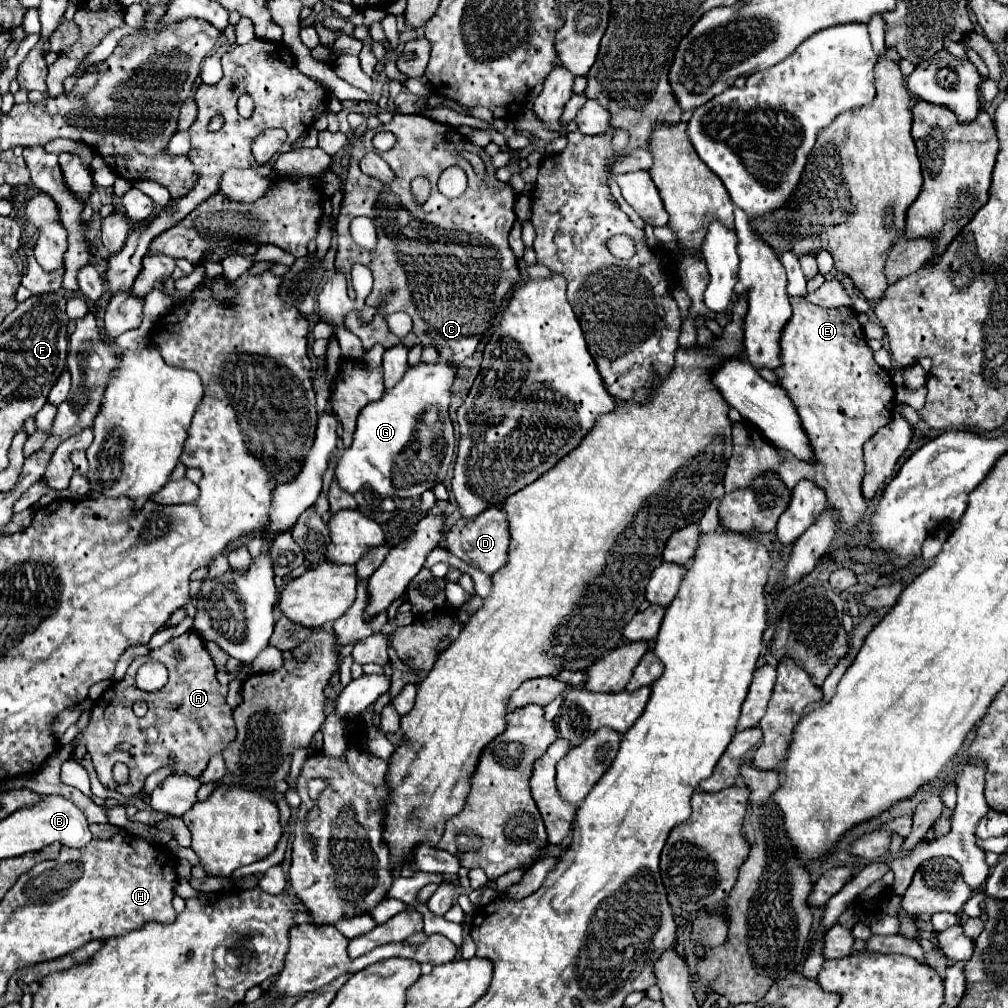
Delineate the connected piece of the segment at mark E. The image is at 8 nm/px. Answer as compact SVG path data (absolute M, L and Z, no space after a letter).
M791 298L793 318L783 330L781 336L781 360L783 364L775 370L781 378L781 386L789 392L791 400L797 406L797 412L803 420L803 428L811 438L811 446L815 452L817 462L807 464L797 460L785 450L777 450L771 446L757 428L735 422L733 424L733 452L725 472L725 492L733 492L737 488L745 488L751 484L753 476L761 472L777 472L779 478L789 486L795 488L799 480L813 480L819 488L827 494L827 506L833 508L839 516L839 524L843 534L853 534L857 524L867 512L867 502L861 494L861 480L863 480L863 444L885 424L889 424L895 408L895 384L887 370L883 370L873 360L873 350L867 346L865 332L857 322L857 314L849 308L821 308L809 304L805 298Z

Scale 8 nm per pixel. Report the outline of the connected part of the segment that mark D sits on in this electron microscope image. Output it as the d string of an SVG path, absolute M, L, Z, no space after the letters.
M501 506L487 508L481 516L473 520L459 520L449 532L447 532L447 550L471 564L473 568L479 568L487 576L497 572L507 562L507 550L509 550L509 522Z

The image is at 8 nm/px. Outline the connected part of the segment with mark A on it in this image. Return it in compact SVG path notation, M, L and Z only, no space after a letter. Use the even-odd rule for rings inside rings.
M189 630L165 646L151 650L147 656L133 660L129 670L139 670L147 660L159 660L169 670L169 682L159 692L139 692L135 688L135 676L127 674L121 682L115 682L111 688L103 692L103 696L95 702L91 710L91 720L87 730L75 744L87 744L87 752L91 754L95 772L103 786L109 790L117 790L125 798L133 798L145 784L145 778L169 764L169 754L175 754L175 772L199 776L209 758L221 754L227 744L235 738L235 722L233 710L227 706L227 686L219 684L215 678L215 664L207 654L203 640L197 632ZM175 650L181 650L183 658L175 658ZM145 700L149 710L143 718L133 714L133 702ZM121 744L129 744L129 750L119 748ZM123 762L129 768L129 782L115 784L113 780L113 764Z

